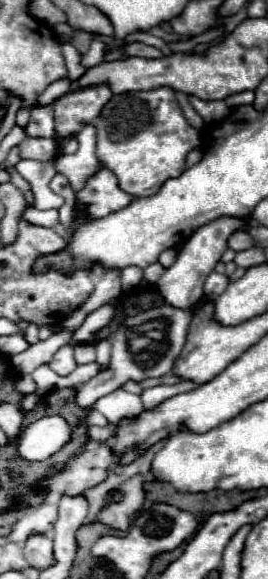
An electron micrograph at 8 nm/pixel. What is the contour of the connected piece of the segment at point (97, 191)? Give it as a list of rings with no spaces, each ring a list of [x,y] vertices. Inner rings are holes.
[[[102,167],[82,191],[76,193],[76,203],[86,203],[90,217],[104,217],[112,211],[124,209],[132,197],[118,187],[118,179],[112,171]]]

